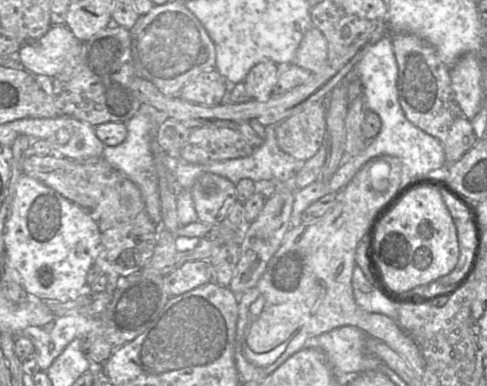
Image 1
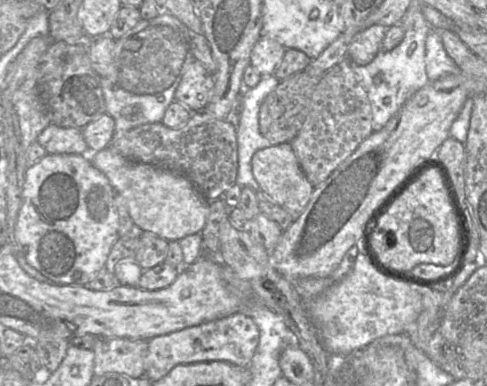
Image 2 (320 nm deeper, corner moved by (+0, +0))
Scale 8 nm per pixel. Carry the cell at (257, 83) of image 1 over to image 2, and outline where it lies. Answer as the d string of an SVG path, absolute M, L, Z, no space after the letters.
M262 35L250 55L250 65L261 75L274 75L282 62L286 48L276 39Z

